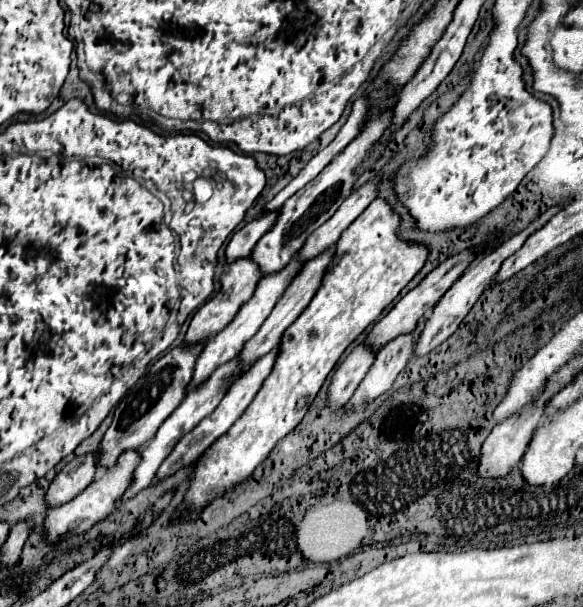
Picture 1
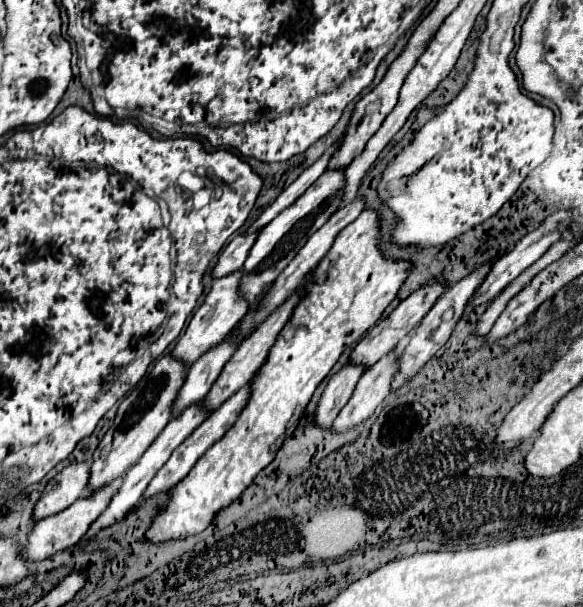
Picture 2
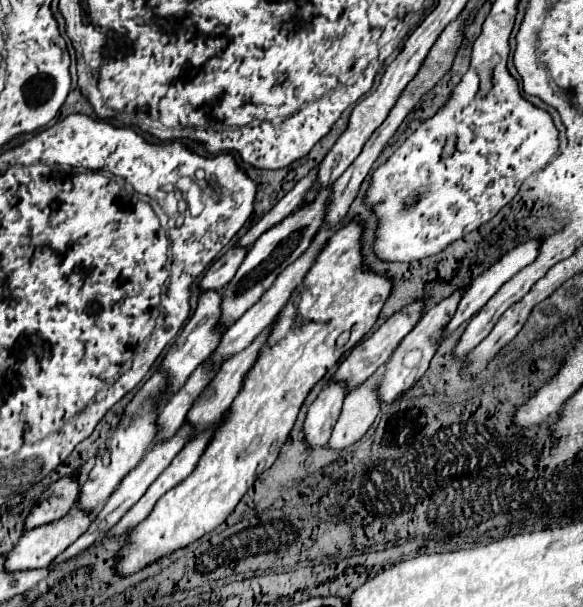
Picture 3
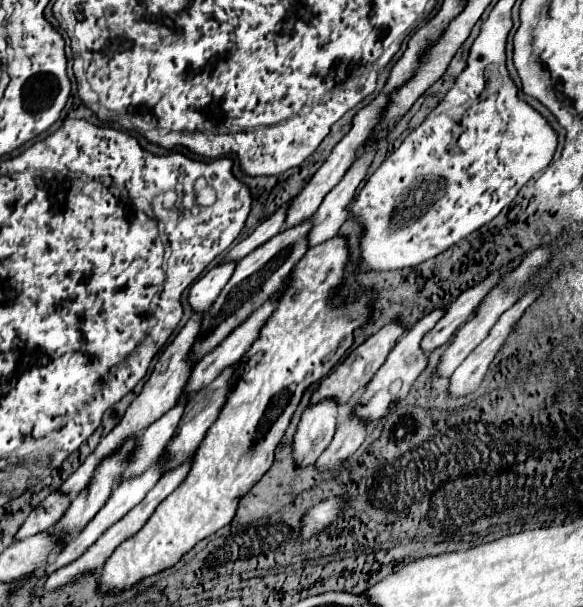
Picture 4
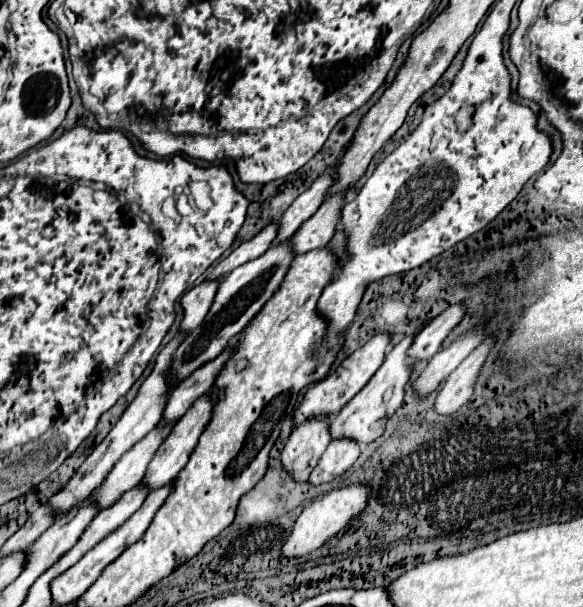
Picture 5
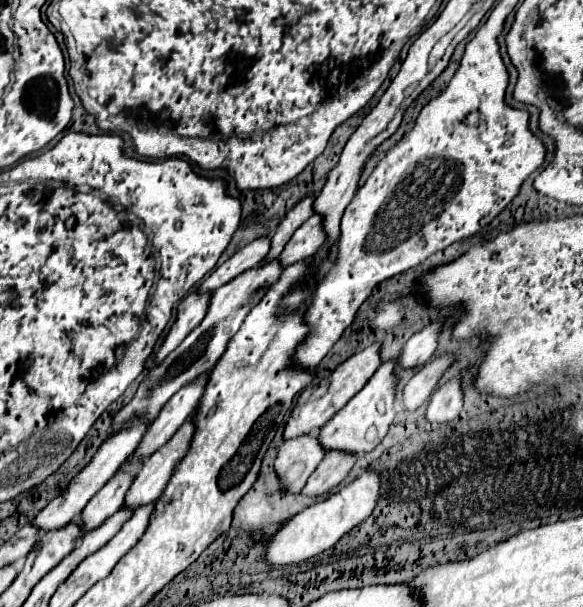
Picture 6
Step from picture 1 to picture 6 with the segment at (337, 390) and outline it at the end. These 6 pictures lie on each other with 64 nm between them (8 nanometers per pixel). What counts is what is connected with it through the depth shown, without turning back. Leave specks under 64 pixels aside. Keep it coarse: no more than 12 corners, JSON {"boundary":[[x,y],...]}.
{"boundary":[[316,432],[290,438],[276,472],[300,492],[324,456]]}

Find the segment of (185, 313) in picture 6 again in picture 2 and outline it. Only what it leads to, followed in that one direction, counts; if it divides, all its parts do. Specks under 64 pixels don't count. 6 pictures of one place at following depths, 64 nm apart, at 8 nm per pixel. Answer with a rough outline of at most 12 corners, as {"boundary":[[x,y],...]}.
{"boundary":[[258,232],[234,236],[212,270],[214,278],[242,268]]}

